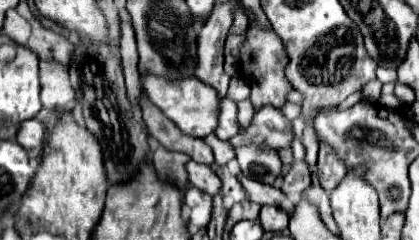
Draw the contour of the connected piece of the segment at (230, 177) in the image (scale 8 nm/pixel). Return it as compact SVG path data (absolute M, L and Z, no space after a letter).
M214 164L212 170L214 170L214 174L222 180L222 188L220 188L220 194L222 194L222 196L232 196L234 202L242 202L242 200L246 200L246 192L242 190L240 182L236 180L236 176L234 176L226 166L218 166L218 164Z

